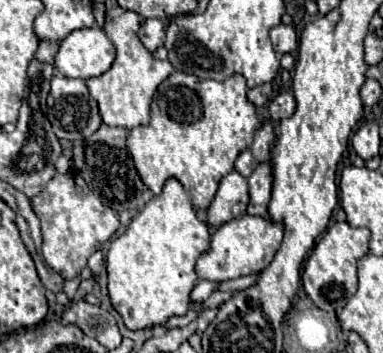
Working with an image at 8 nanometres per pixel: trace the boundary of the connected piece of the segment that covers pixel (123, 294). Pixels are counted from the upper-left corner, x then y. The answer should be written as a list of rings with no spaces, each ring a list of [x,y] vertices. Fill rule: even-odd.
[[[170,178],[160,196],[154,196],[130,222],[126,232],[112,240],[106,270],[108,296],[128,330],[144,330],[166,324],[172,316],[184,316],[190,308],[190,292],[198,282],[196,262],[210,250],[210,232],[196,218],[190,196],[182,184]]]

